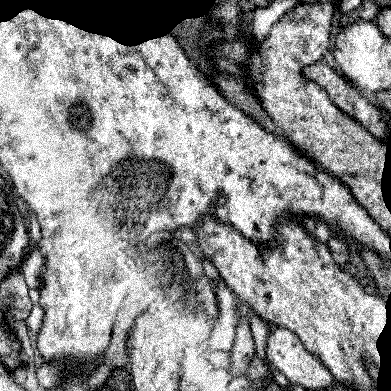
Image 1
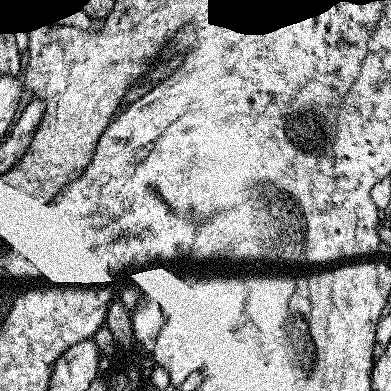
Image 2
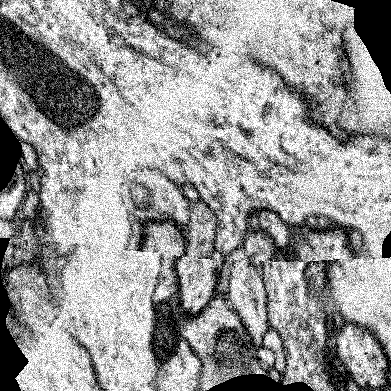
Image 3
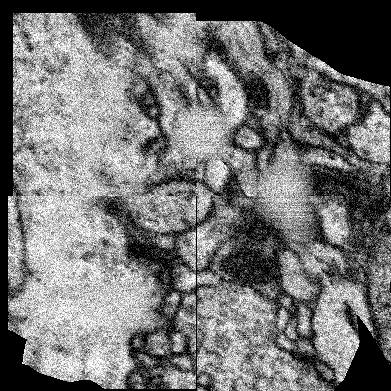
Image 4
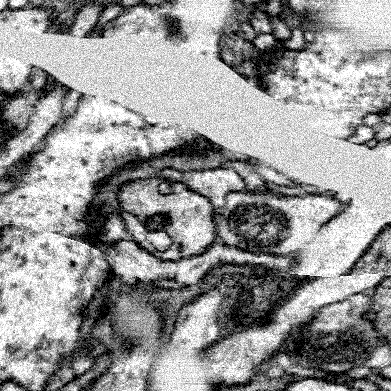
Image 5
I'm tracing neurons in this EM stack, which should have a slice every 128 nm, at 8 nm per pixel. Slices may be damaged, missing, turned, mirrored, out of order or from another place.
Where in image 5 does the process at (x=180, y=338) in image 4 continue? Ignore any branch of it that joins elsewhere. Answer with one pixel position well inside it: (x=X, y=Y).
(x=264, y=42)

